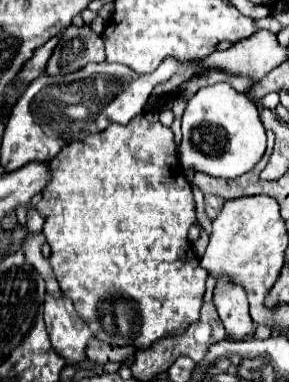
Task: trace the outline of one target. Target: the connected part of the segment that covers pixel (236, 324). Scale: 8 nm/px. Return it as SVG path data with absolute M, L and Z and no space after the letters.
M218 275L216 279L214 305L226 327L228 339L244 339L248 333L252 333L246 291L244 287L234 283L228 275Z

